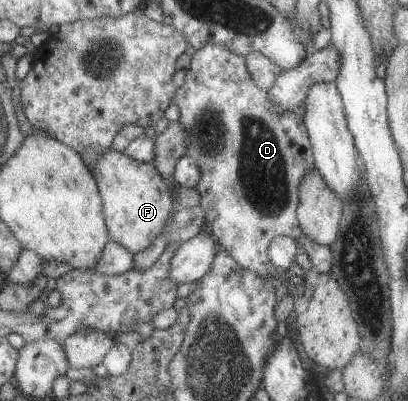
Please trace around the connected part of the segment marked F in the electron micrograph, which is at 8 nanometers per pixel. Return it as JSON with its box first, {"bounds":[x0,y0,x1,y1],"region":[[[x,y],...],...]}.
{"bounds":[93,147,175,254],"region":[[[110,147],[99,160],[93,174],[99,183],[111,240],[135,254],[152,246],[165,233],[175,206],[172,188],[161,171],[154,163],[132,159]]]}

